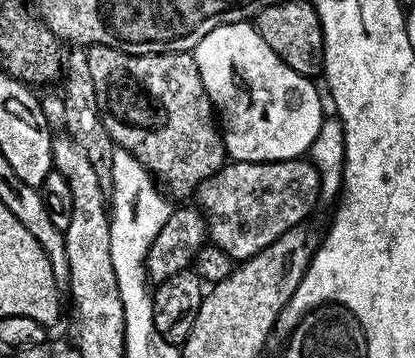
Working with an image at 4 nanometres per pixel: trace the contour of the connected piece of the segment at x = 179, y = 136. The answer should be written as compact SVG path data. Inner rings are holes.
M100 45L90 46L87 52L92 80L95 81L95 93L98 94L98 109L107 133L116 146L131 153L156 176L174 200L181 199L184 195L192 196L204 179L225 166L225 140L215 118L213 102L209 100L209 94L203 85L203 77L199 77L199 65L190 52L132 55L114 47Z

